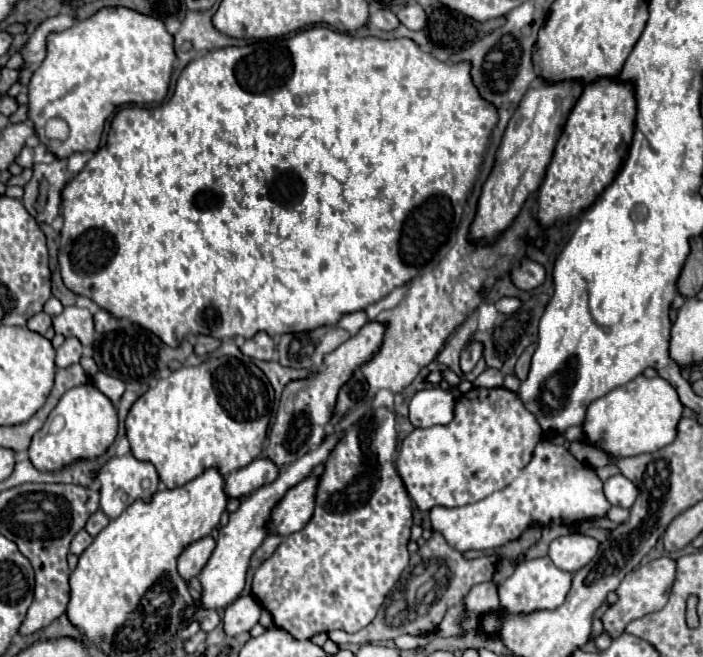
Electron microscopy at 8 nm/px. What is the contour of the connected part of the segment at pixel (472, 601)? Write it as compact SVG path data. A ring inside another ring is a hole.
M486 581L472 587L464 599L464 605L468 613L474 613L474 615L498 611L498 585L494 581Z

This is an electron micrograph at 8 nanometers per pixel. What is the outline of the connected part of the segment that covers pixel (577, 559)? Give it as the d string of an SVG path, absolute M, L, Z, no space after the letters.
M570 533L550 543L548 555L558 569L576 573L578 569L582 569L592 561L592 557L598 551L598 545L600 543L594 537L588 537L582 533Z

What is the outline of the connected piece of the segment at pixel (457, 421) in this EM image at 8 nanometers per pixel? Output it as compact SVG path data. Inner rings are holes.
M474 387L458 399L452 423L414 429L406 435L396 467L420 511L430 511L436 505L462 507L512 483L528 465L540 439L538 421L524 409L516 393L504 387Z

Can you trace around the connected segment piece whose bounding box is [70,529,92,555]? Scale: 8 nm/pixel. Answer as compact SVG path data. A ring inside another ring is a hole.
M82 529L82 531L72 539L72 547L70 547L70 551L72 551L74 555L80 555L90 543L92 543L92 537Z

